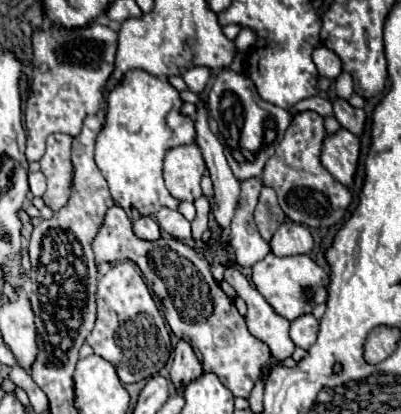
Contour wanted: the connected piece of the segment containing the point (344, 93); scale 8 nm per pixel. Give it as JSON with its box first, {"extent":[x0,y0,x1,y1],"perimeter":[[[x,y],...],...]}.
{"extent":[334,72,354,100],"perimeter":[[[342,72],[334,82],[336,95],[344,100],[349,100],[354,92],[353,79],[347,72]]]}

